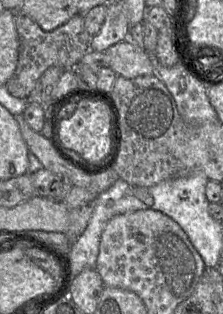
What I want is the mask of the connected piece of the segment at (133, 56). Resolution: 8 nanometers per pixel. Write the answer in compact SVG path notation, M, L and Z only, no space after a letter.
M128 36L127 39L116 43L104 52L108 57L108 67L117 76L132 79L154 74L150 54L141 45L128 39Z

